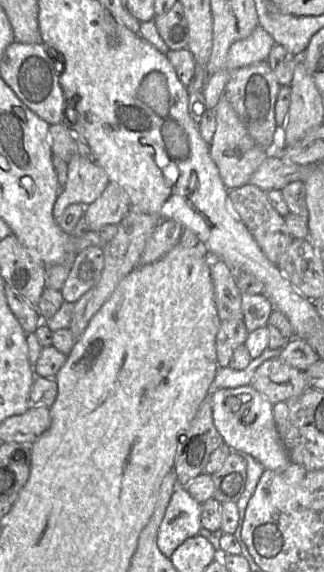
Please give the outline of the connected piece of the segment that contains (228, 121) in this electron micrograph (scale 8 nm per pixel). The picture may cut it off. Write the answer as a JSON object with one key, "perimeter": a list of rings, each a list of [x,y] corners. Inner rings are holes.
{"perimeter":[[[224,96],[220,98],[215,113],[216,130],[210,144],[210,155],[219,169],[224,185],[228,190],[233,190],[249,184],[253,173],[269,156],[265,150],[256,145],[247,128]]]}

